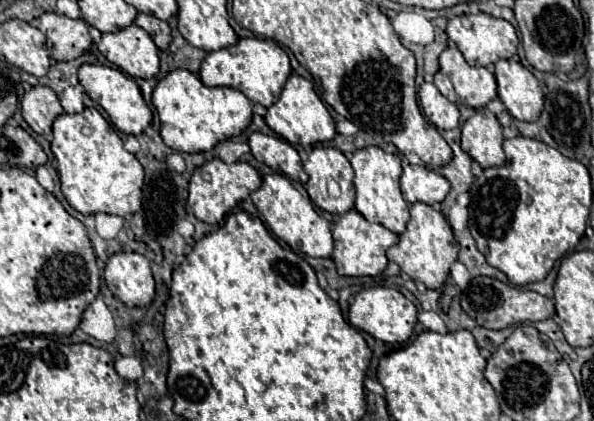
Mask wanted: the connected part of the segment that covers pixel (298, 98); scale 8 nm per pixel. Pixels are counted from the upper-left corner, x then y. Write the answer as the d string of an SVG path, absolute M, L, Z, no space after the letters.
M291 73L279 99L267 109L267 115L265 115L265 121L267 125L279 135L283 137L285 141L293 143L293 145L313 145L313 143L323 143L323 141L331 141L335 135L337 135L337 129L335 129L335 119L331 117L329 109L325 107L325 103L317 97L313 85L297 75L297 73Z

